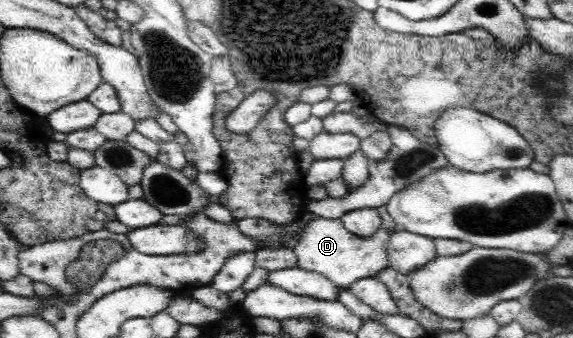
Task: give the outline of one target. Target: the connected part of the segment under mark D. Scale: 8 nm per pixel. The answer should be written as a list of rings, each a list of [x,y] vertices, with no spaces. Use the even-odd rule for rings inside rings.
[[[314,217],[301,231],[292,252],[296,257],[295,267],[304,271],[314,271],[326,277],[334,286],[348,288],[354,281],[375,278],[376,275],[389,267],[386,256],[386,243],[390,232],[380,228],[373,236],[366,239],[346,231],[341,220]]]

